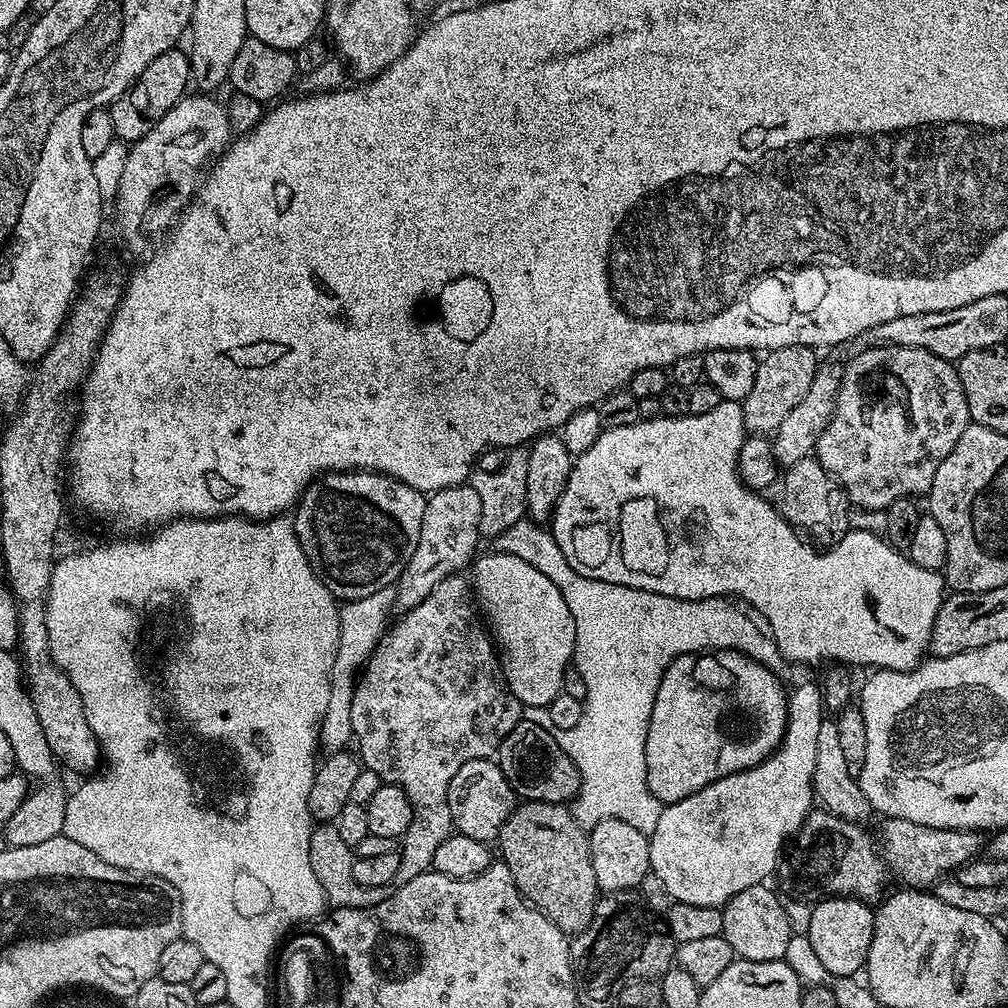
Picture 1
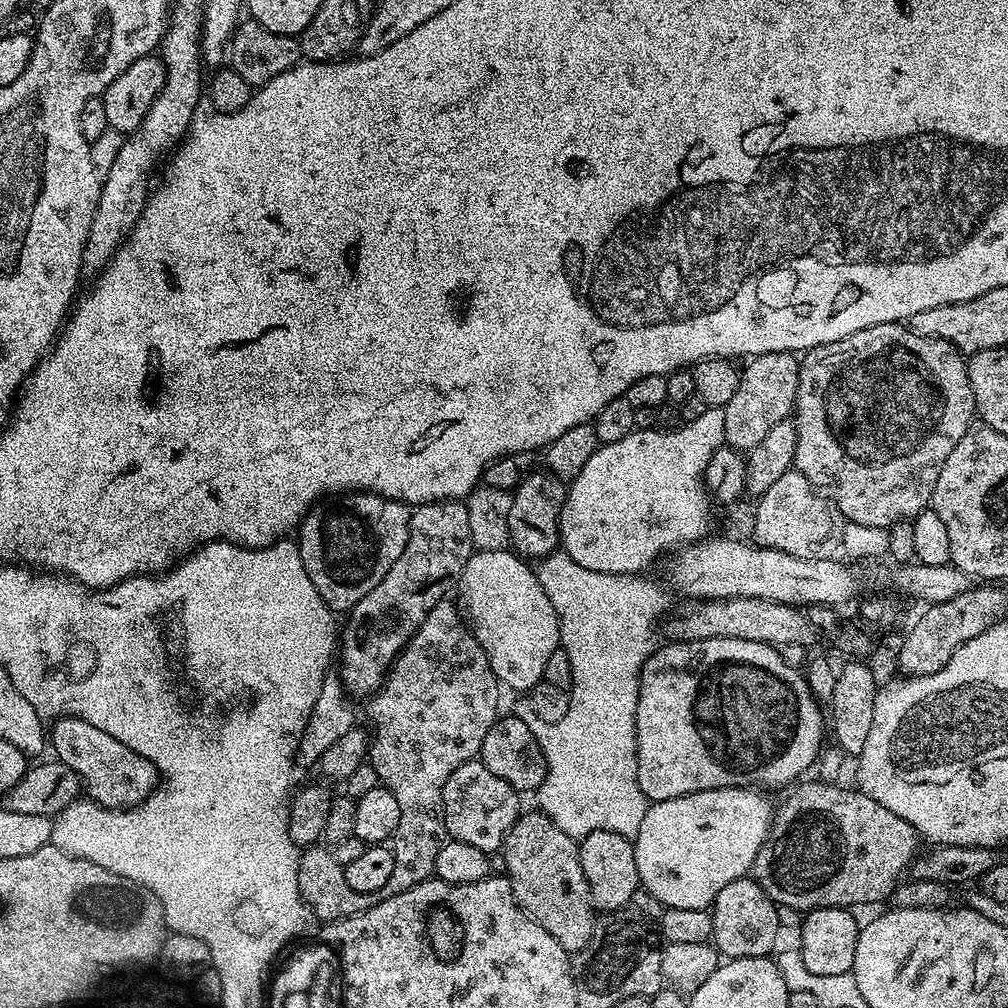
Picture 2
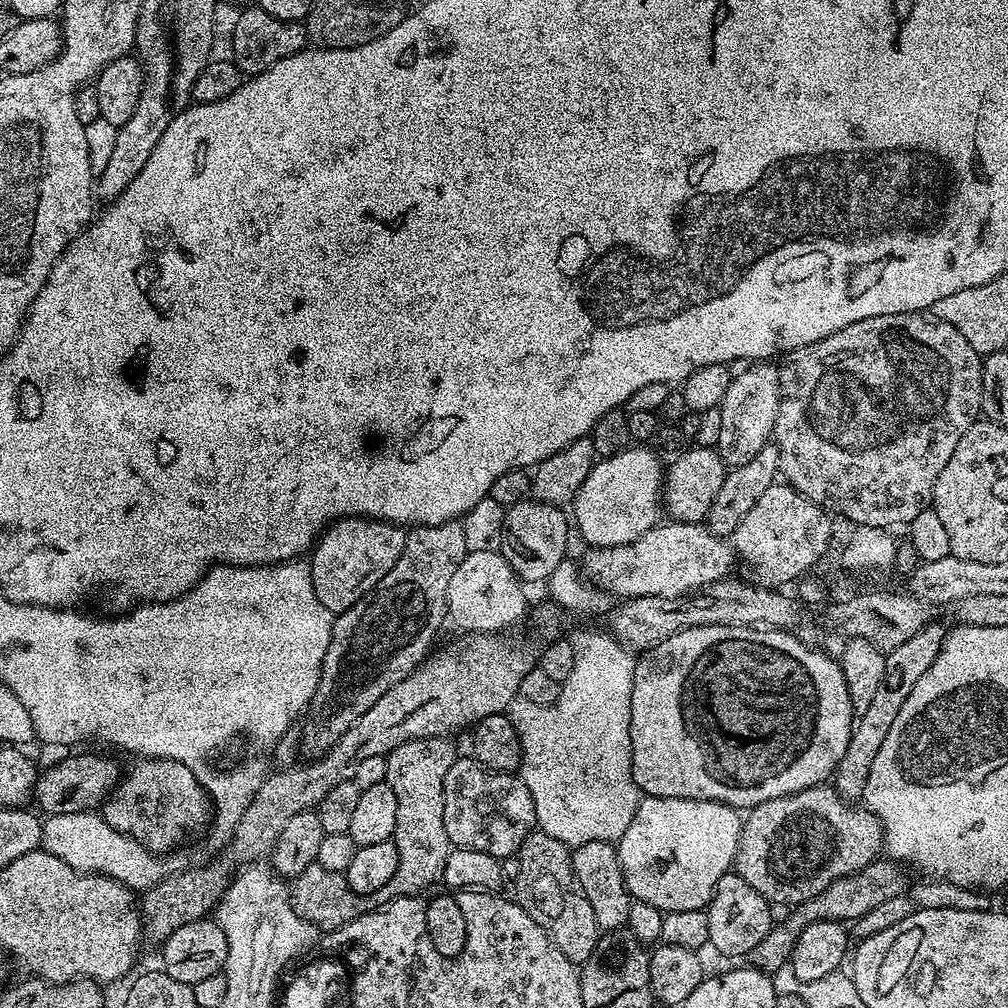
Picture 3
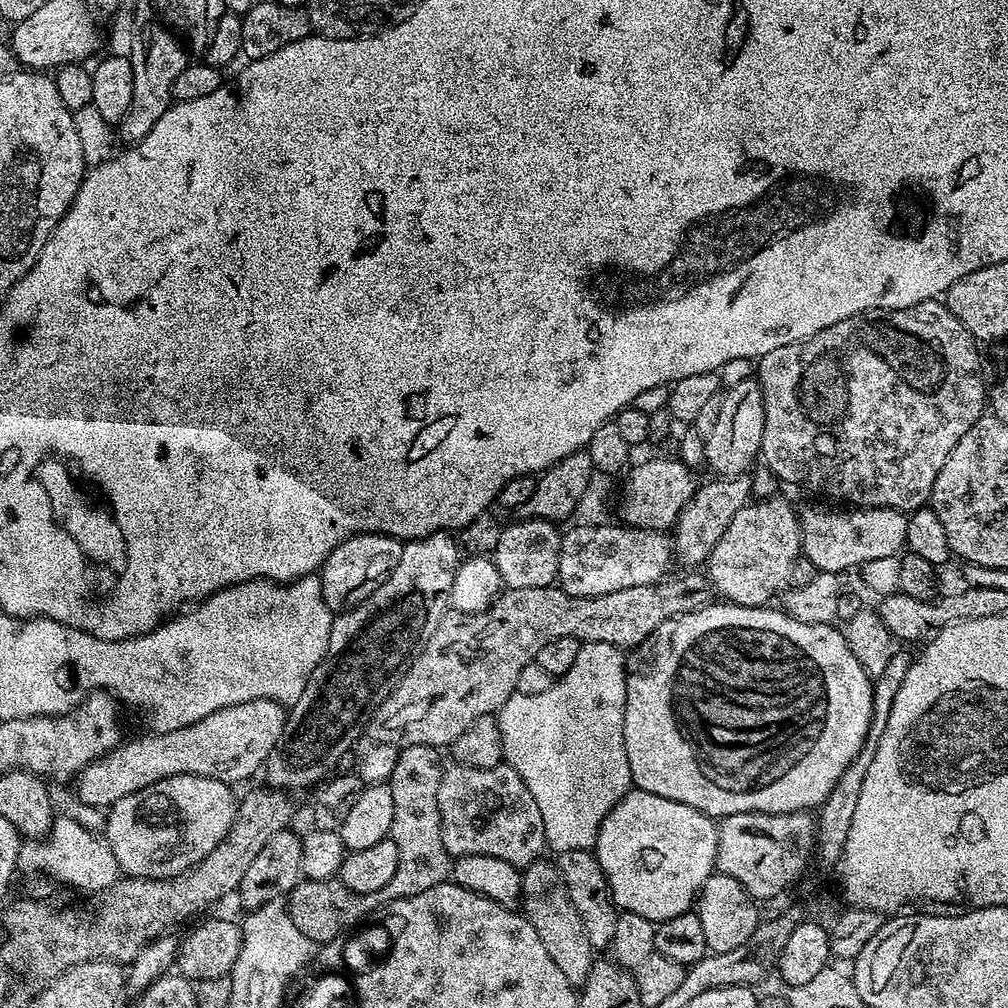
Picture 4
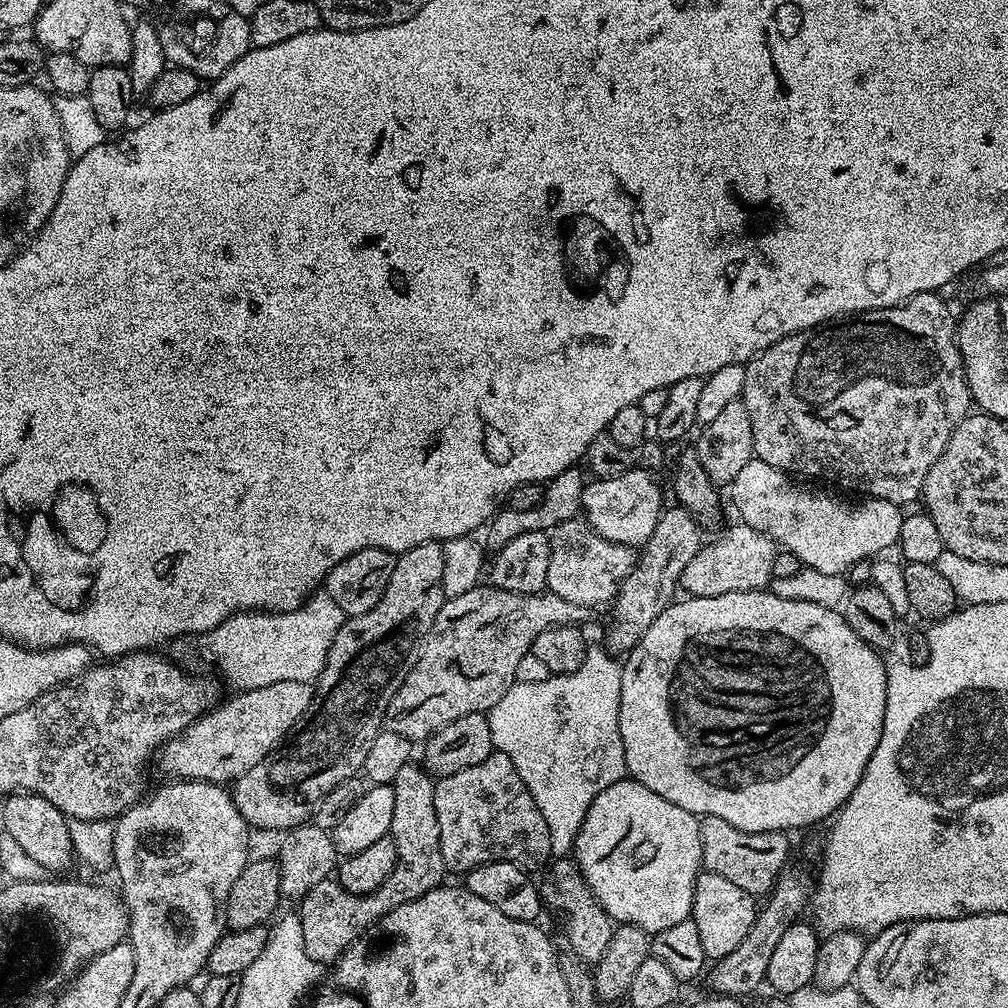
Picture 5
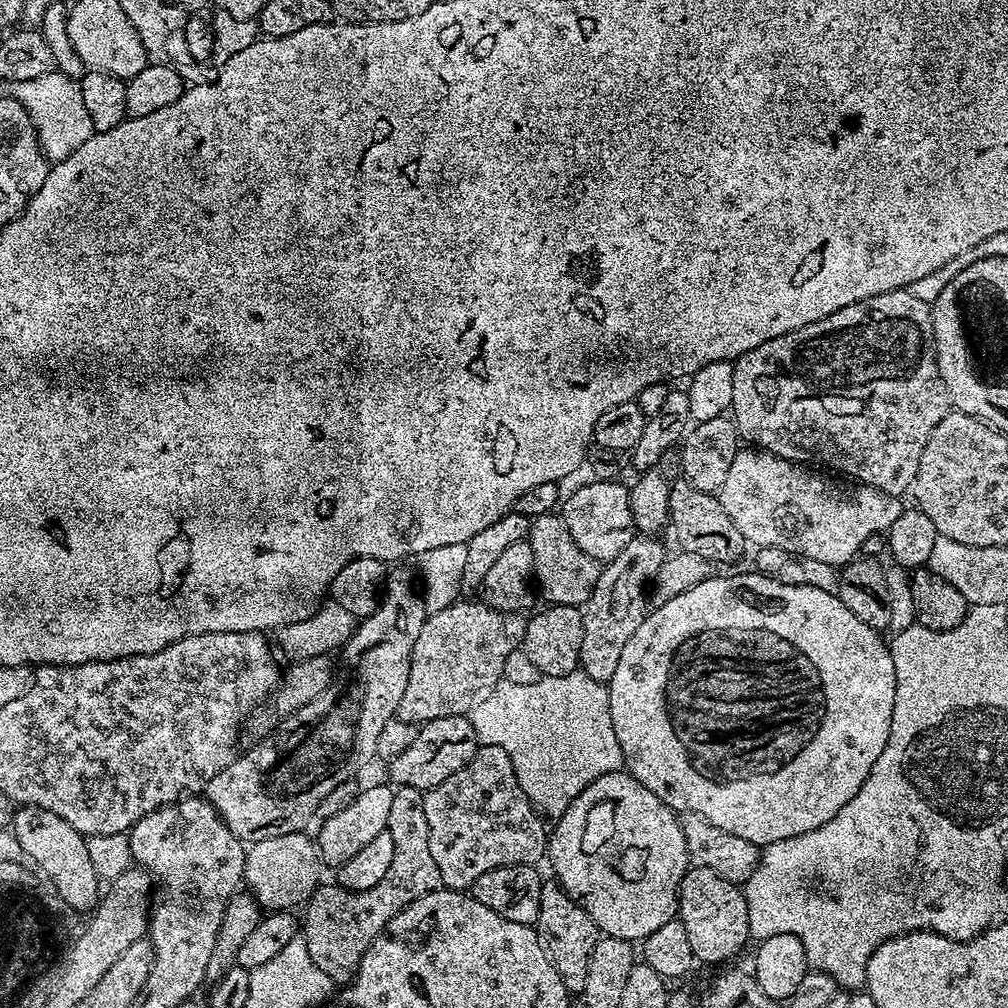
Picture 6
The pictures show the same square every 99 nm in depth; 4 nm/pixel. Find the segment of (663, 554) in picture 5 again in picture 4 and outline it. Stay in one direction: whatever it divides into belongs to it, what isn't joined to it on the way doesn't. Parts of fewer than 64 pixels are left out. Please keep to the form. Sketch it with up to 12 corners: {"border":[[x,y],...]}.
{"border":[[748,474],[701,483],[676,519],[675,559],[703,565],[752,497]]}

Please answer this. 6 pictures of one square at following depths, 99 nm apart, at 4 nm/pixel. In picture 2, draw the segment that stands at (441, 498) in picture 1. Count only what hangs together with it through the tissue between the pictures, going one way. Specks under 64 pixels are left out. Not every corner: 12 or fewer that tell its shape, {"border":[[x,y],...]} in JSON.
{"border":[[460,500],[415,505],[386,578],[338,636],[371,697],[474,551]]}

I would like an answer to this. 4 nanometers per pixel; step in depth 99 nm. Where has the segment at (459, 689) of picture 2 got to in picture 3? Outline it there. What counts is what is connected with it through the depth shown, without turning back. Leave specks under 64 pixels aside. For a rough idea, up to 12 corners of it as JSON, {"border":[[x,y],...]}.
{"border":[[451,739],[402,742],[386,757],[398,798],[398,870],[374,894],[336,888],[320,864],[290,884],[321,933],[437,883]]}

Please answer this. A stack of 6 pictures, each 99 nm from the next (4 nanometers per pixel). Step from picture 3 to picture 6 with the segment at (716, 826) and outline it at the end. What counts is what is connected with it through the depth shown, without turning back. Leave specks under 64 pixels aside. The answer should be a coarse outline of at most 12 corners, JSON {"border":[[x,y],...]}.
{"border":[[624,770],[558,817],[551,875],[603,935],[677,919],[679,815]]}

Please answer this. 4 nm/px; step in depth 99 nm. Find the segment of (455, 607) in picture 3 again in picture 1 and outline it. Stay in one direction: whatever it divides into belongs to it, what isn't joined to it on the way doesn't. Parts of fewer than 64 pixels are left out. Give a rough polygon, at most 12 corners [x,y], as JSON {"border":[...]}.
{"border":[[477,555],[470,584],[504,677],[547,709],[572,664],[562,590],[530,562]]}

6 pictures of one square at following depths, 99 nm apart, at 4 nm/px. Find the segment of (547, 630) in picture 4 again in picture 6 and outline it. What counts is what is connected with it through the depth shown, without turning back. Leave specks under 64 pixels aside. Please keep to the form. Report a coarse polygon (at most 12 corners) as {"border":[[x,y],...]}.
{"border":[[460,598],[425,615],[399,719],[421,726],[500,683],[526,620]]}

